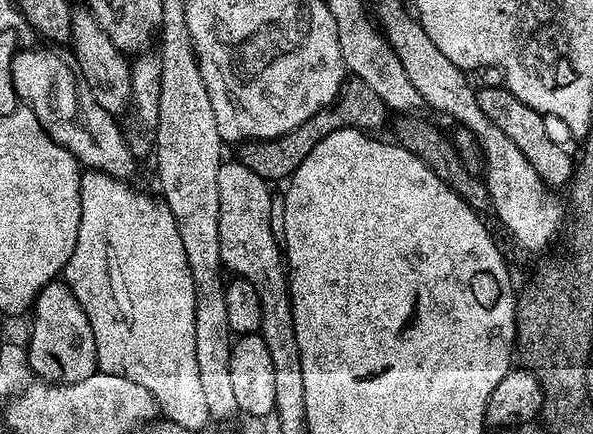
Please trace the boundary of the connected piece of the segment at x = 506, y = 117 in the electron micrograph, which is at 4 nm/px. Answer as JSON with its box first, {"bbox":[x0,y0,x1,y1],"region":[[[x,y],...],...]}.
{"bbox":[475,87,573,187],"region":[[[506,87],[480,88],[475,98],[481,111],[485,111],[487,118],[497,127],[501,127],[501,131],[505,131],[509,139],[513,139],[517,151],[521,151],[521,155],[529,159],[529,167],[537,171],[537,175],[545,184],[549,187],[560,187],[559,185],[565,184],[566,186],[572,180],[573,164],[571,165],[571,157],[567,154],[568,150],[546,137],[545,123],[541,120],[541,114],[537,110],[521,103],[521,99],[517,99],[517,95],[513,95]]]}

